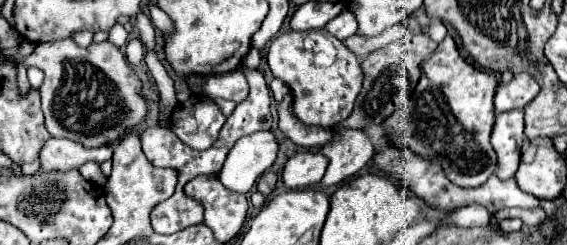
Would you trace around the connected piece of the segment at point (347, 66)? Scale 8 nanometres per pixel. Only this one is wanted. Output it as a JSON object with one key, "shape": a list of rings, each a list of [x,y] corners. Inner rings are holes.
{"shape":[[[286,32],[272,40],[268,48],[268,64],[276,78],[282,78],[294,94],[294,112],[304,124],[318,124],[324,128],[334,128],[338,122],[346,120],[352,112],[354,100],[362,88],[362,68],[358,58],[336,40],[336,62],[332,66],[316,66],[312,56],[302,48],[306,32]]]}

